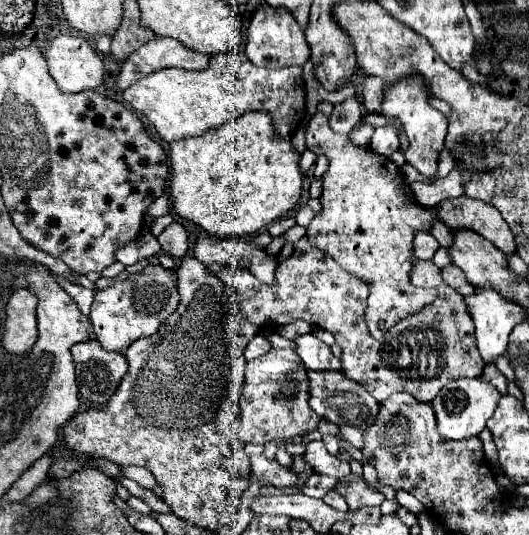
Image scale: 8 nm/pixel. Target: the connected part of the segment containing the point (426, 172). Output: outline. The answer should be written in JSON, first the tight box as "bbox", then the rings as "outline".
{"bbox":[381,78,447,178],"outline":[[[405,78],[405,82],[397,82],[397,86],[391,86],[387,90],[381,114],[387,118],[401,120],[405,136],[409,140],[409,148],[403,152],[407,164],[417,168],[419,174],[423,174],[425,178],[433,178],[437,174],[439,152],[443,150],[443,144],[445,144],[447,118],[435,108],[431,108],[427,98],[429,98],[429,92],[423,88],[421,78]]]}

